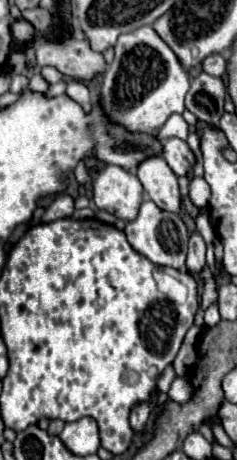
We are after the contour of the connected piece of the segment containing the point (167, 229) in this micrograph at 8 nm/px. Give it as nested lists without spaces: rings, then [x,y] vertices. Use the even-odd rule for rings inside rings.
[[[144,201],[138,217],[132,223],[126,223],[124,233],[126,233],[126,239],[132,245],[132,249],[138,251],[140,255],[148,257],[154,265],[174,267],[174,269],[184,271],[186,251],[188,251],[188,231],[182,223],[180,215],[162,211],[160,207],[156,207],[154,201]]]

